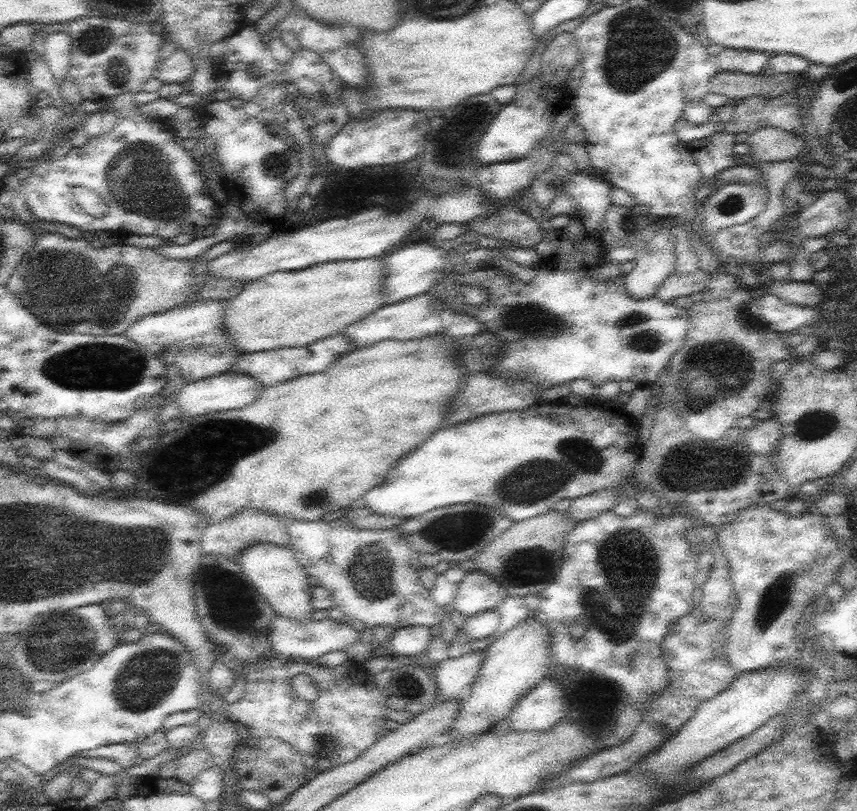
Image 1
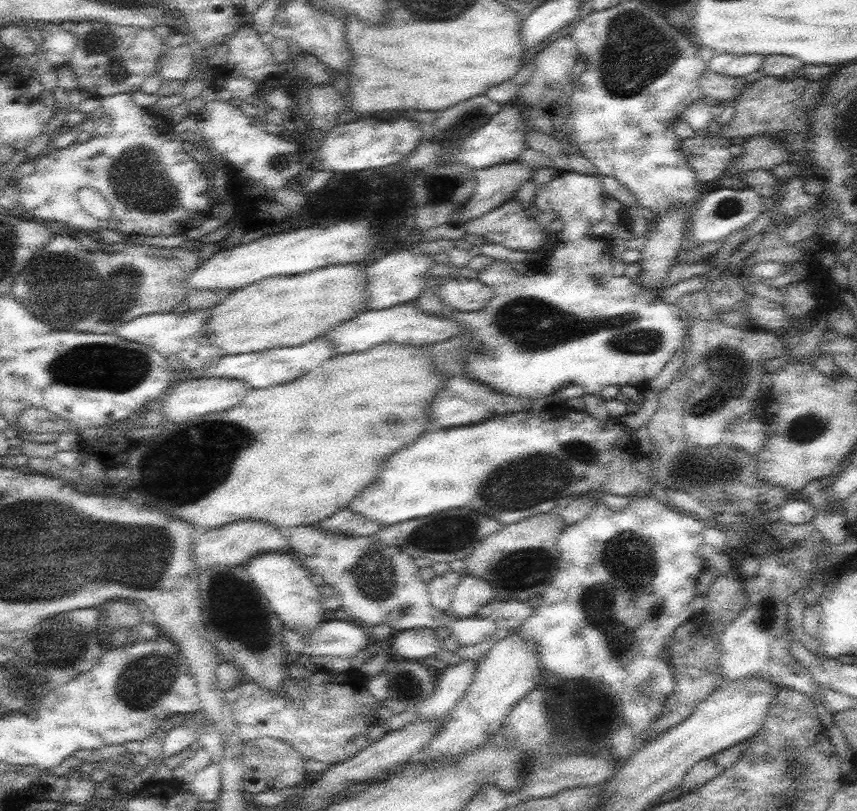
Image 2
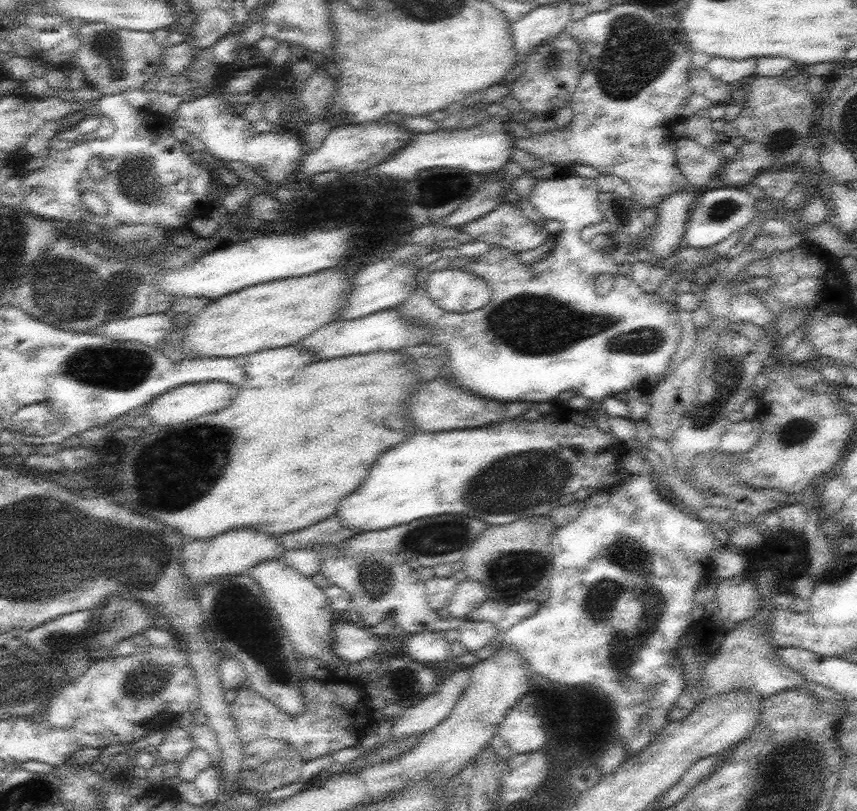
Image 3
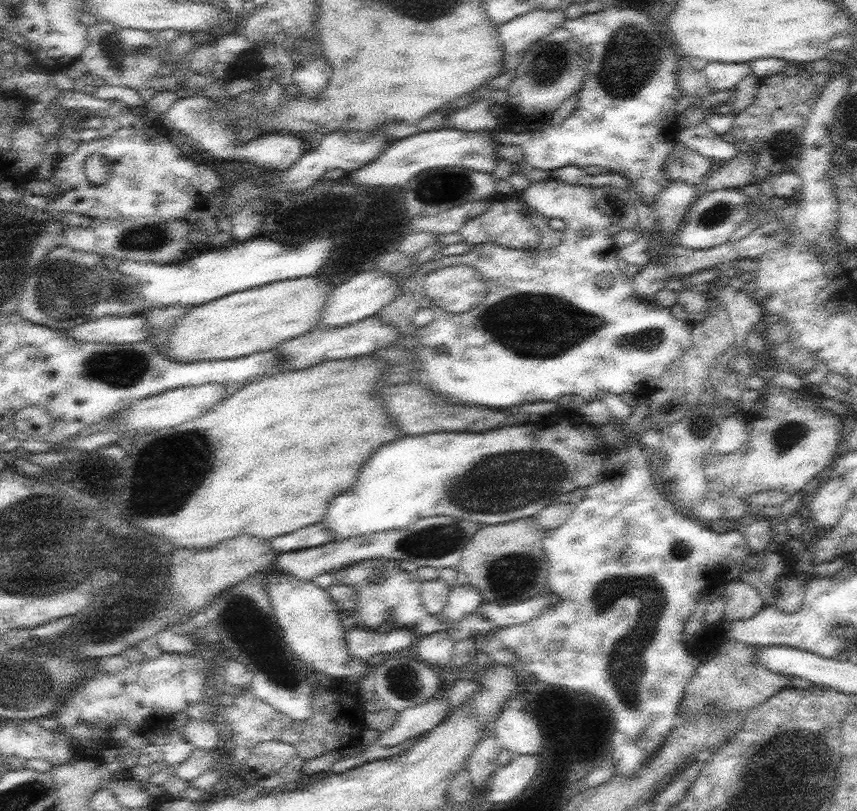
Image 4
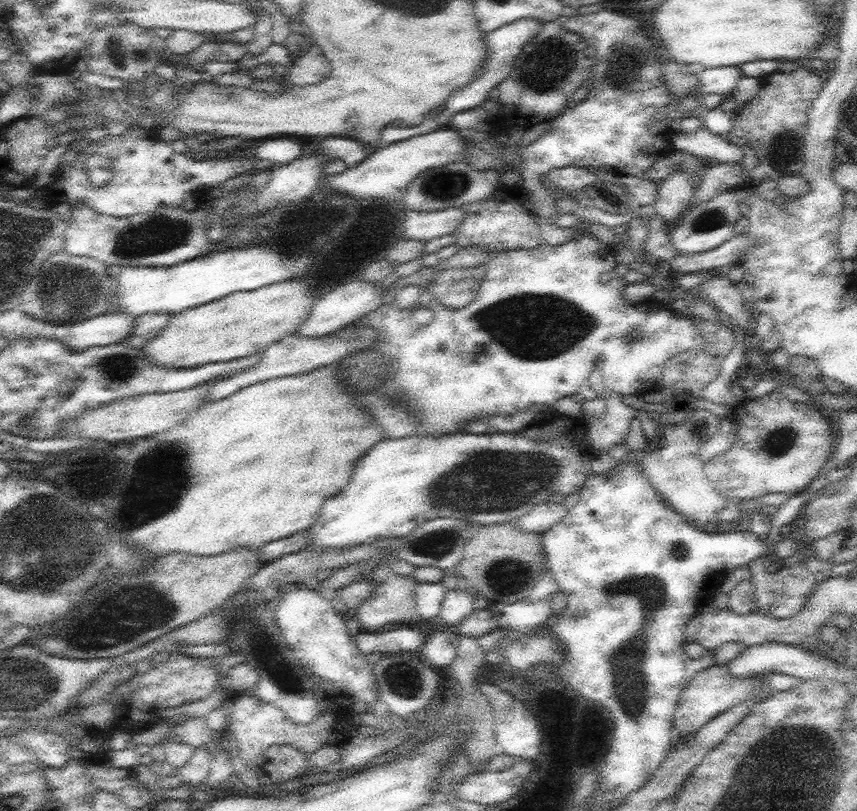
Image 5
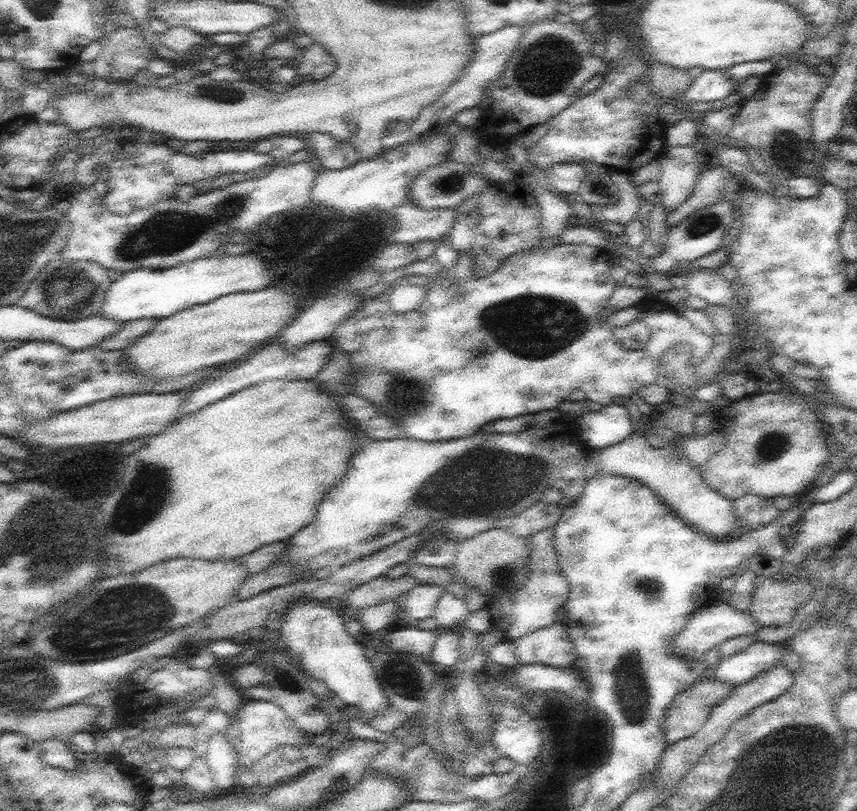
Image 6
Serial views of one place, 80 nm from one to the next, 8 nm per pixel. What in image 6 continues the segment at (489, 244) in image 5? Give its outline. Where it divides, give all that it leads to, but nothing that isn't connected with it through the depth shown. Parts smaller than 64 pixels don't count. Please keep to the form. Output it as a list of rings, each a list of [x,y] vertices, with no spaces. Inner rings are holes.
[[[519,171],[508,183],[489,182],[480,195],[466,199],[455,208],[455,226],[446,237],[460,254],[473,256],[473,275],[476,278],[491,275],[509,256],[539,246],[543,232],[537,200],[536,193],[524,182],[523,173]]]

